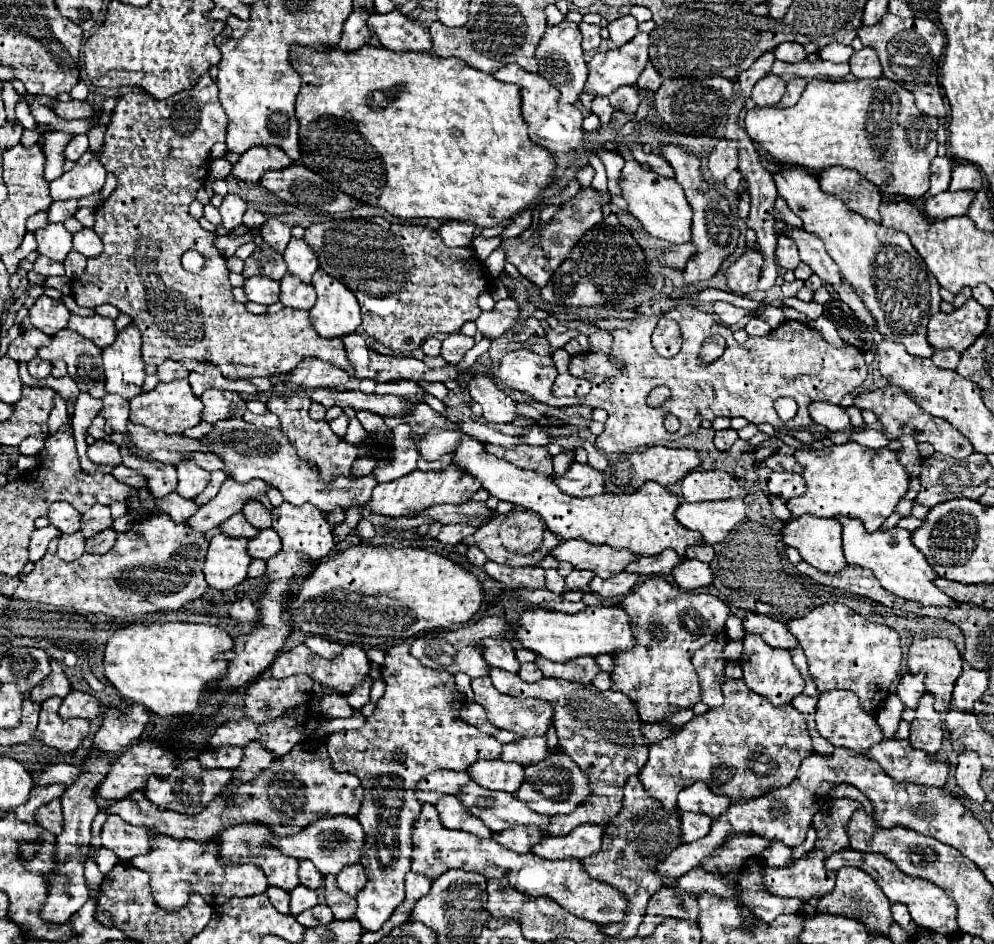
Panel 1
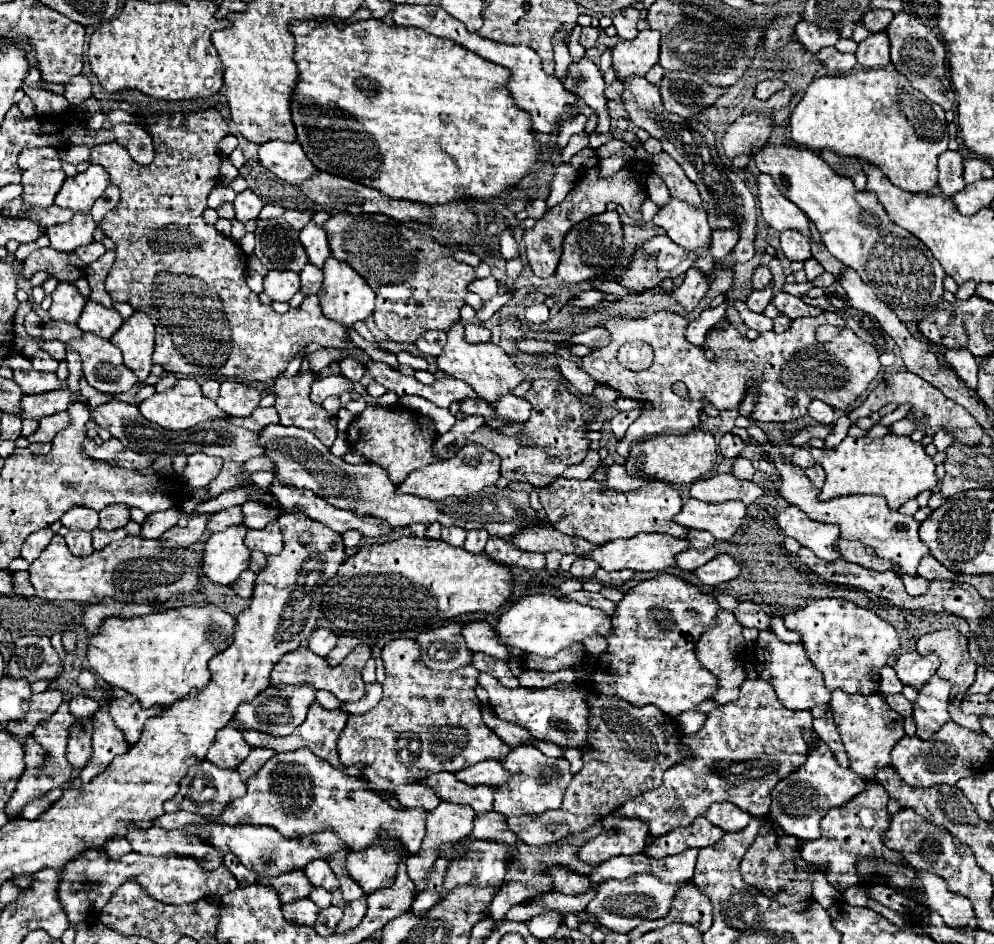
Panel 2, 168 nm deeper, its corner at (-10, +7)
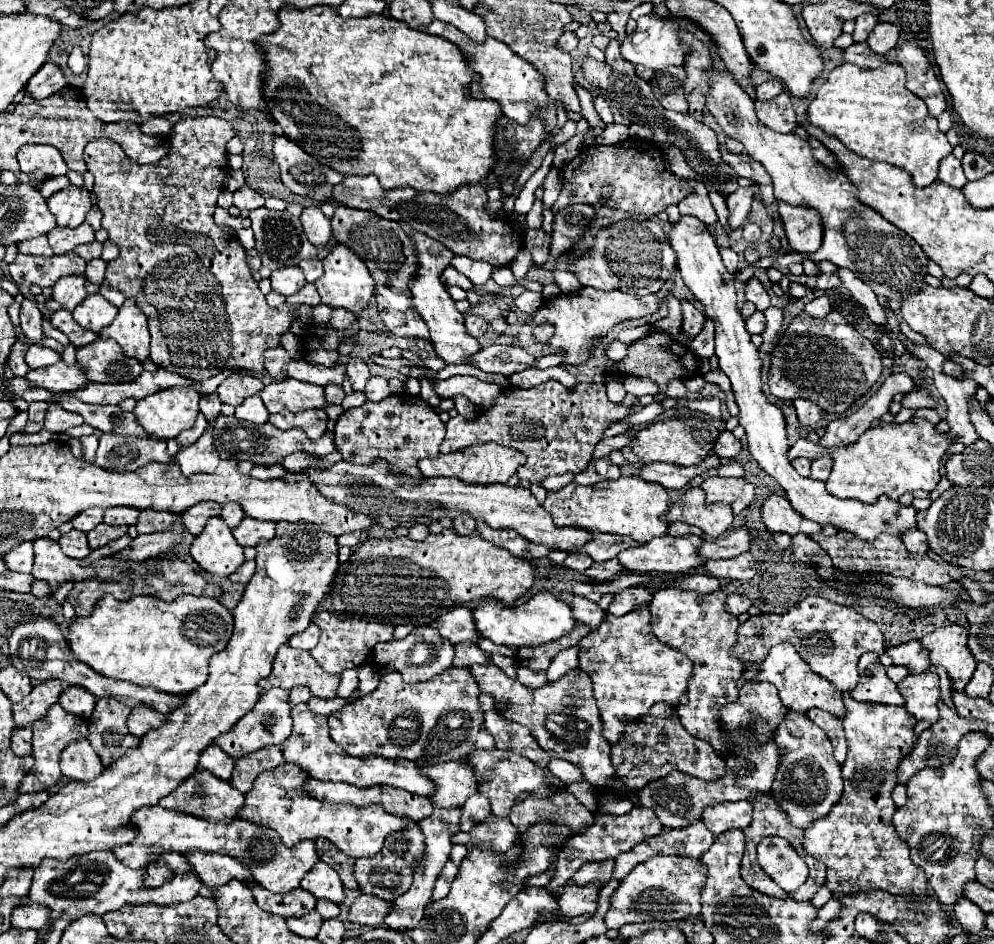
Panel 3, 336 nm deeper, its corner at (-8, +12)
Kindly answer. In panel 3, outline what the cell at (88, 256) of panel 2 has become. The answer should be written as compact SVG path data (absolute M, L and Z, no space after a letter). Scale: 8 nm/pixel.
M90 242L90 244L80 244L80 246L76 246L74 248L74 252L80 256L80 258L84 258L86 262L90 262L90 260L94 260L94 258L100 258L100 254L102 254L102 244L100 242Z

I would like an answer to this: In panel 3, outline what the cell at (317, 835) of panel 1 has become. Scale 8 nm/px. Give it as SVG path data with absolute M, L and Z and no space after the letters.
M158 804L146 810L138 810L138 814L134 814L134 824L138 826L138 838L134 838L134 842L126 846L120 846L118 850L112 850L114 856L120 862L124 862L124 866L130 866L134 870L148 866L152 862L148 860L148 856L162 852L190 854L200 850L206 854L226 854L238 858L254 874L260 886L264 886L274 894L286 894L290 890L296 890L304 874L310 872L312 866L318 862L314 840L302 840L294 848L286 848L274 830L264 826L254 826L240 818L232 820L230 824L206 822L204 818L194 818L190 814L166 810Z

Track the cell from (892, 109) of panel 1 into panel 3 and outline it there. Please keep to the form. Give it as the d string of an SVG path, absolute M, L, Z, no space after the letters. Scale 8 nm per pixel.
M856 64L834 68L812 98L804 118L826 134L838 136L848 150L910 172L916 186L930 186L938 178L942 158L952 152L946 134L942 134L936 120L928 116L922 98L906 88L906 72L900 64L886 64L878 70L860 68Z

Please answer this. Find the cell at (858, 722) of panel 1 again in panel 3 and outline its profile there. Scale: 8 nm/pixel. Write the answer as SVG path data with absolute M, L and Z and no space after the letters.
M848 692L842 696L846 706L846 716L842 722L848 742L848 758L842 764L844 792L842 798L832 806L830 814L818 818L806 830L804 850L826 866L828 874L824 884L834 894L850 894L860 890L868 892L880 888L890 894L926 896L926 874L922 868L912 864L910 848L898 836L892 824L892 790L898 784L896 768L918 740L914 734L914 726L918 722L906 712L904 706L858 702L850 698Z

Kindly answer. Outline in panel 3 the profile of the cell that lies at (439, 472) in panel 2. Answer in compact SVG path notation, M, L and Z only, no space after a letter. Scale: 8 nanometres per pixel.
M494 442L474 444L474 446L468 446L468 448L452 452L452 454L444 454L444 456L440 454L438 458L424 458L418 462L418 466L426 478L456 476L470 484L506 484L508 478L524 464L526 464L526 456L522 452L502 446L502 444L494 444Z

